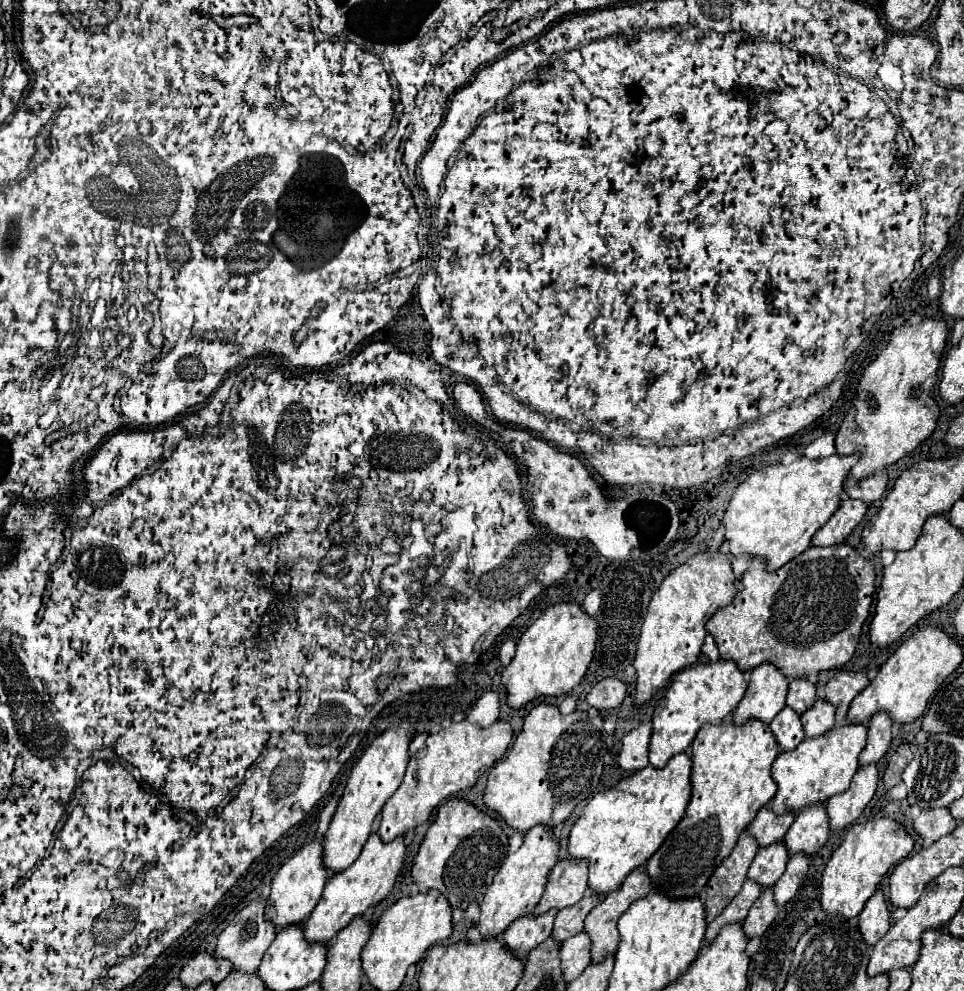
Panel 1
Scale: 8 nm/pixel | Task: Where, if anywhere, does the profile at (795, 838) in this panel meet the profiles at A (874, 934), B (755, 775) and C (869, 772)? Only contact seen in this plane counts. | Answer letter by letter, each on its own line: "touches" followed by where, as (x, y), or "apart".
A: apart
B: apart
C: touches (828, 817)

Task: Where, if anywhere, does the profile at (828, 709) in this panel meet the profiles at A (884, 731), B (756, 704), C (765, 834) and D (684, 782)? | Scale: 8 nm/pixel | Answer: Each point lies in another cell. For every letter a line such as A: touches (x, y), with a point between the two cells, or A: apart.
A: apart
B: apart
C: apart
D: apart

